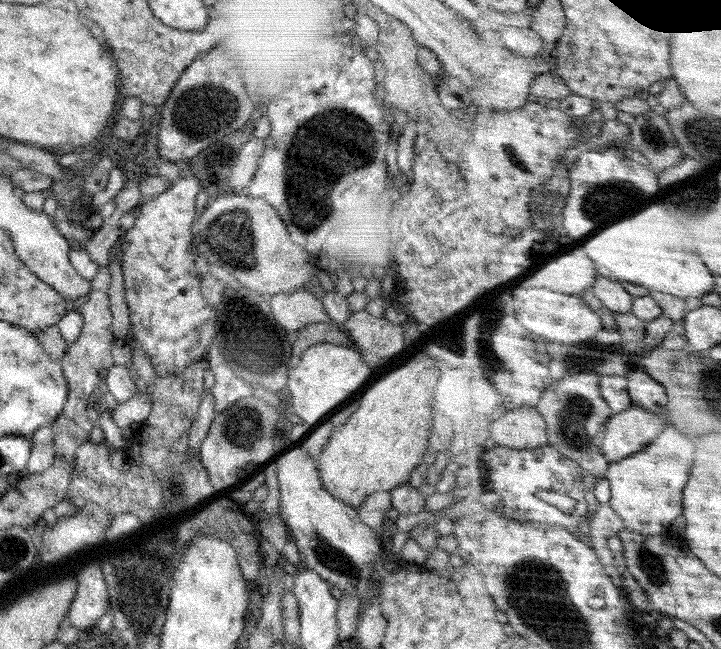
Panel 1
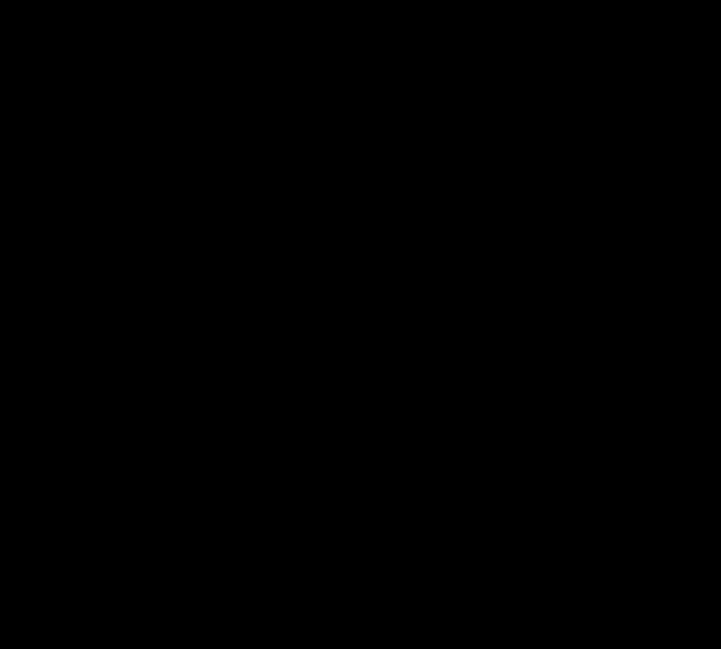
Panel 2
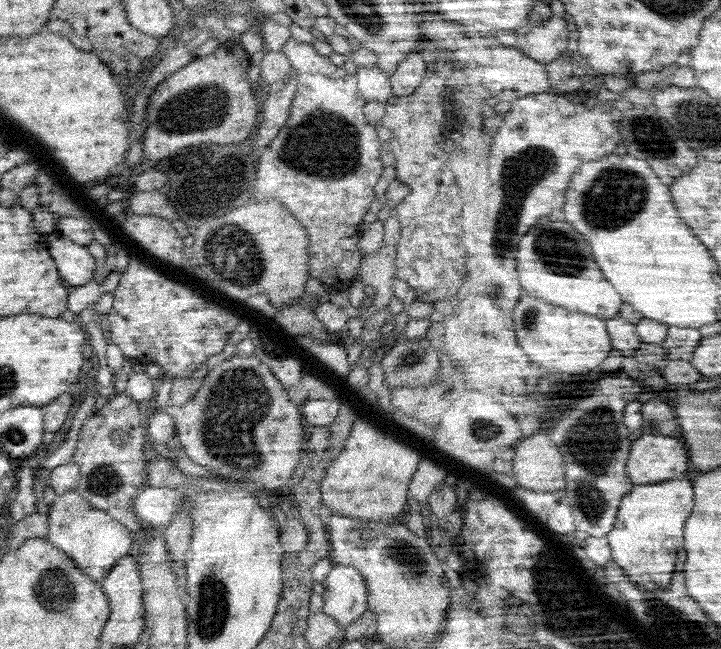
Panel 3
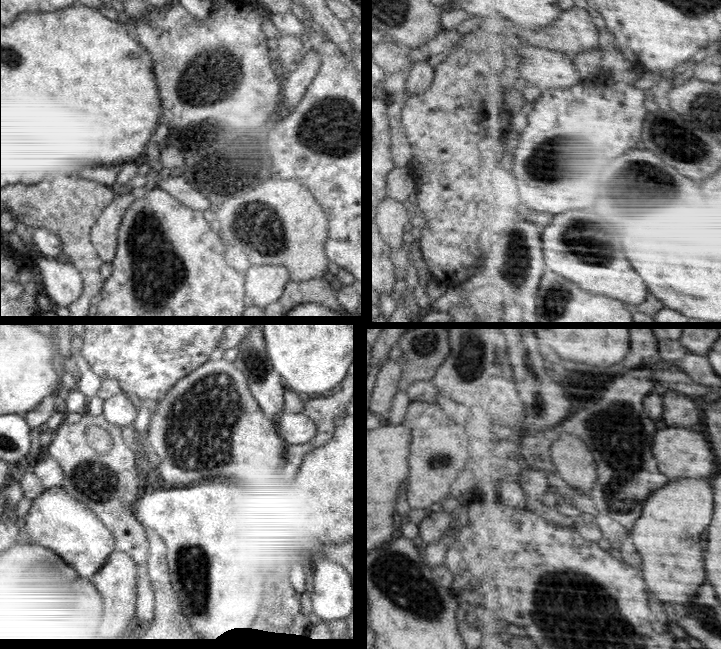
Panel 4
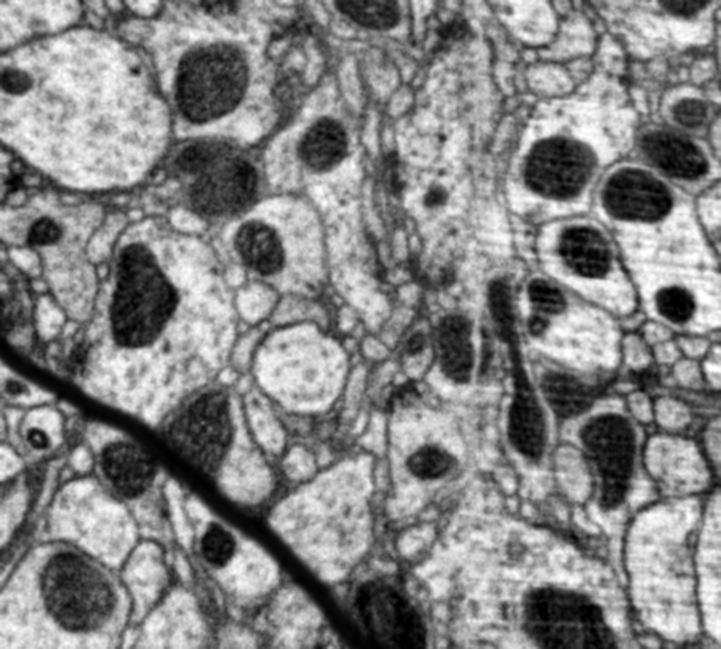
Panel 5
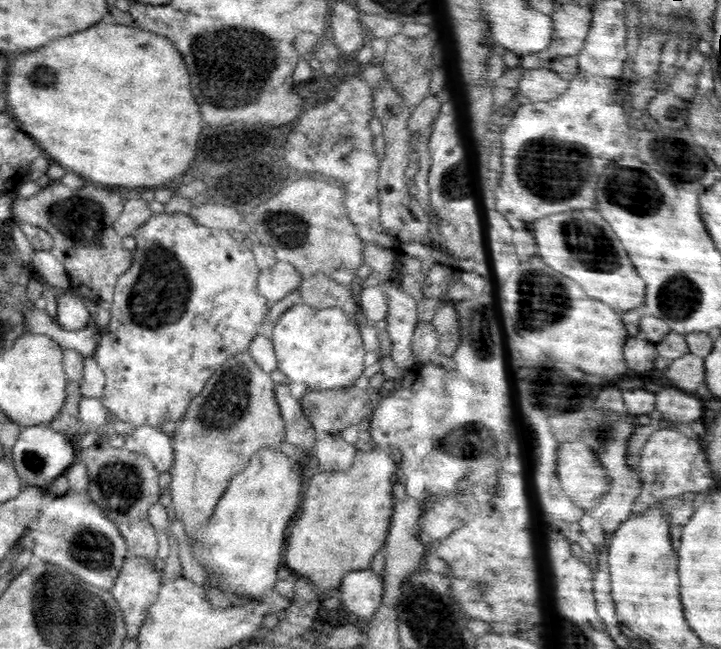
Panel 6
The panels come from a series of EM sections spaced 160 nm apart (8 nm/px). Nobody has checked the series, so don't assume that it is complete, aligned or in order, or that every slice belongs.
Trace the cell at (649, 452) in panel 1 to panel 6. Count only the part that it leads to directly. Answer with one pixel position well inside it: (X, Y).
(644, 572)

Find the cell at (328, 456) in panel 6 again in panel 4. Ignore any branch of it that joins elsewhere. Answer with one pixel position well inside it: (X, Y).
(297, 429)

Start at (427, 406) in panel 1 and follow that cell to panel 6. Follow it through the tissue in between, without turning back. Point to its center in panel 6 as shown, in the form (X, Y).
(347, 514)

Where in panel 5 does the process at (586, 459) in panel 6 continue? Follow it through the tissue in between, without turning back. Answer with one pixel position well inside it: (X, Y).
(577, 479)

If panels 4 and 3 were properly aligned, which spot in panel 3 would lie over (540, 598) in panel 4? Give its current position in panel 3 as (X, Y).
(550, 574)

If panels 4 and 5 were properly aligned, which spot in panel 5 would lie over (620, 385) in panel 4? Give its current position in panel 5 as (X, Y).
(607, 390)

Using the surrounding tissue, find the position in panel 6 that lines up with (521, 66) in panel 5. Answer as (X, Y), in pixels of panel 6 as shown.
(494, 68)

